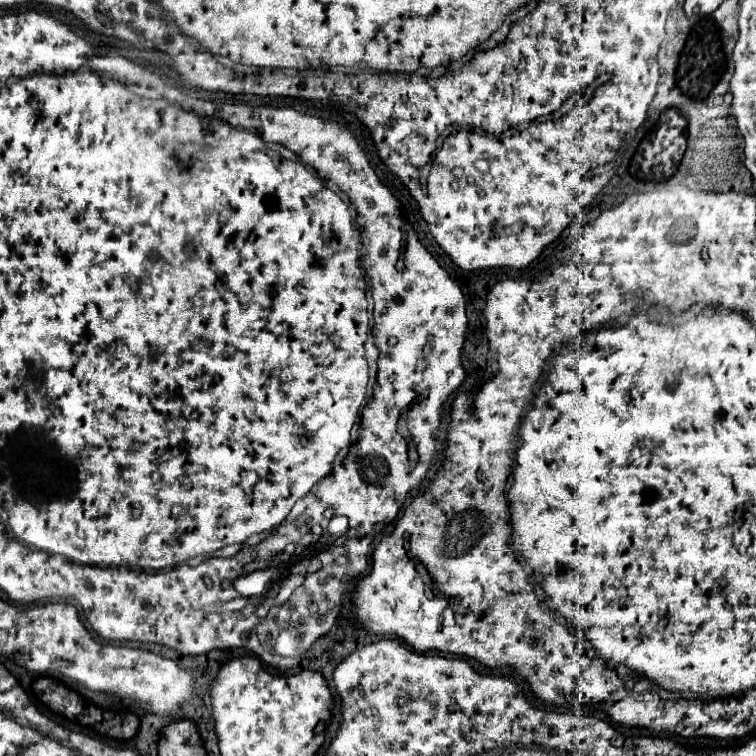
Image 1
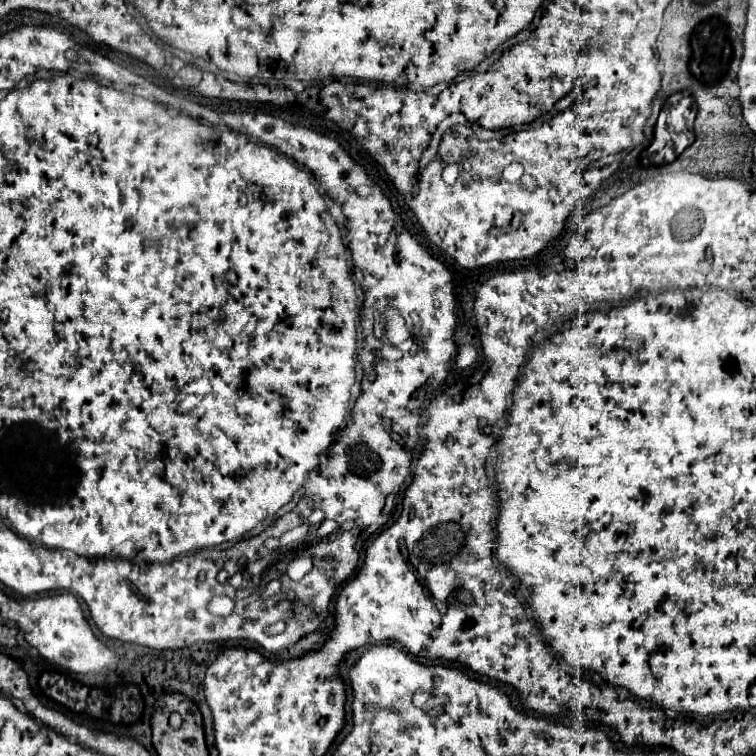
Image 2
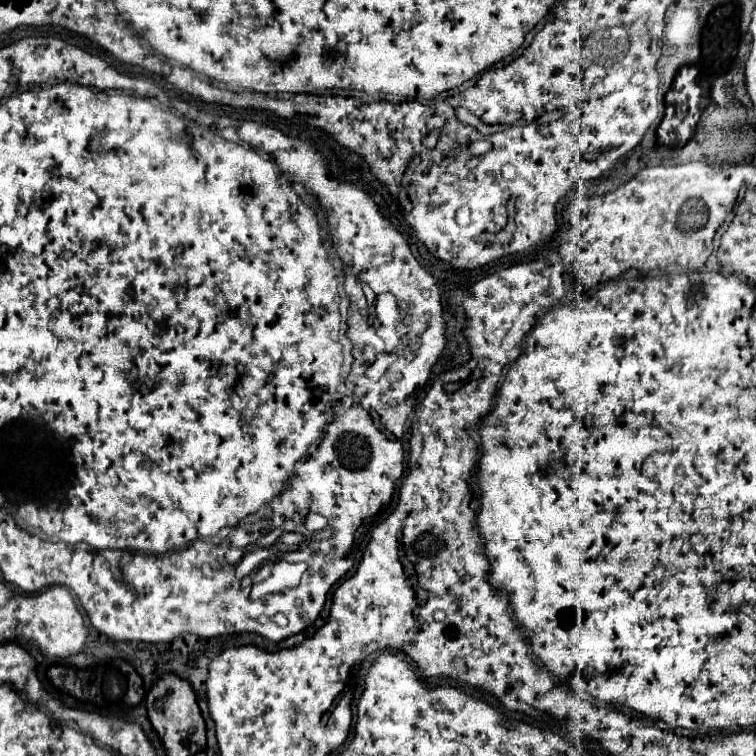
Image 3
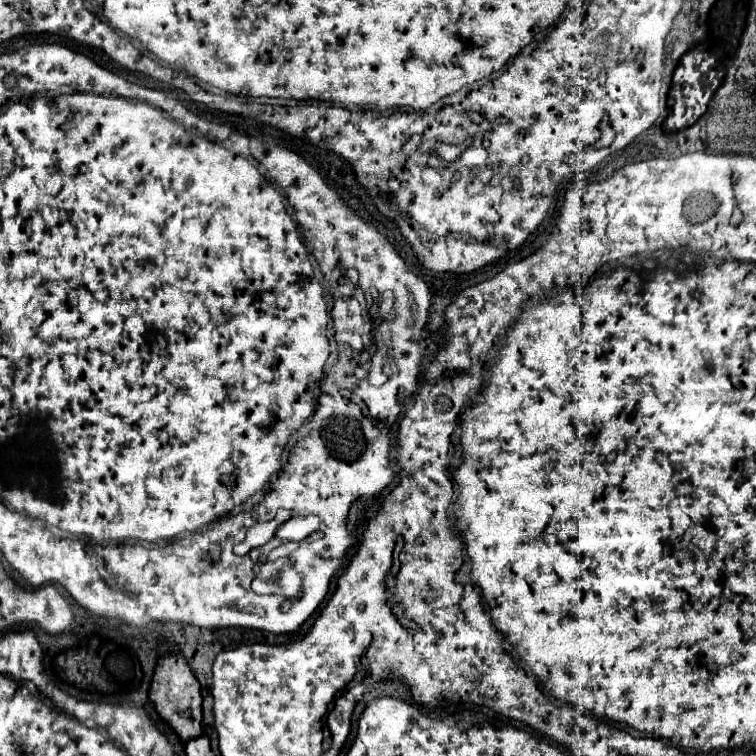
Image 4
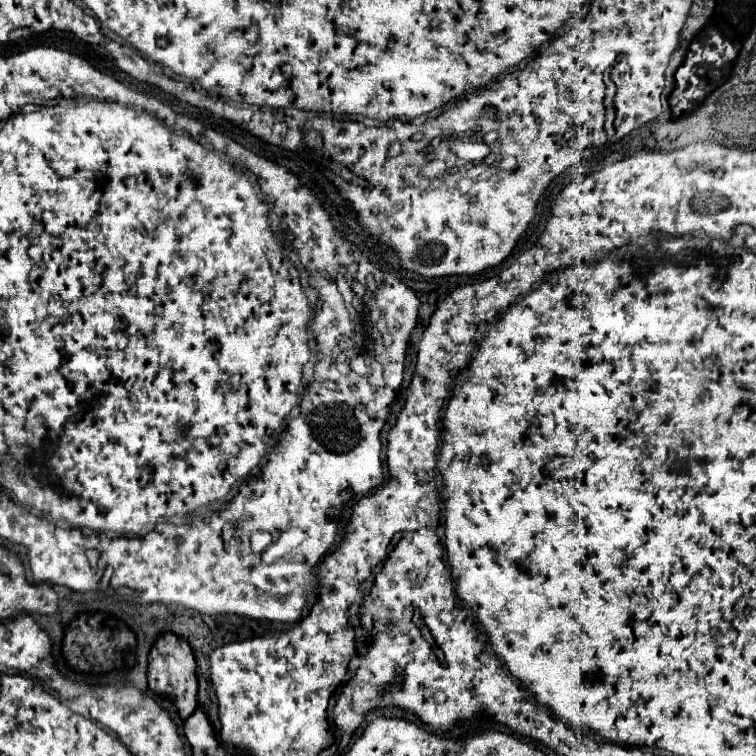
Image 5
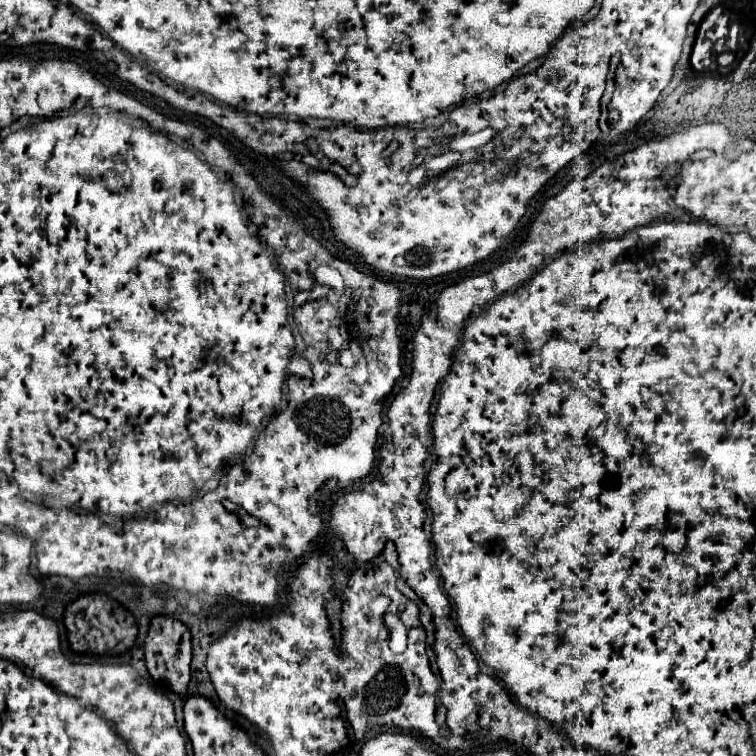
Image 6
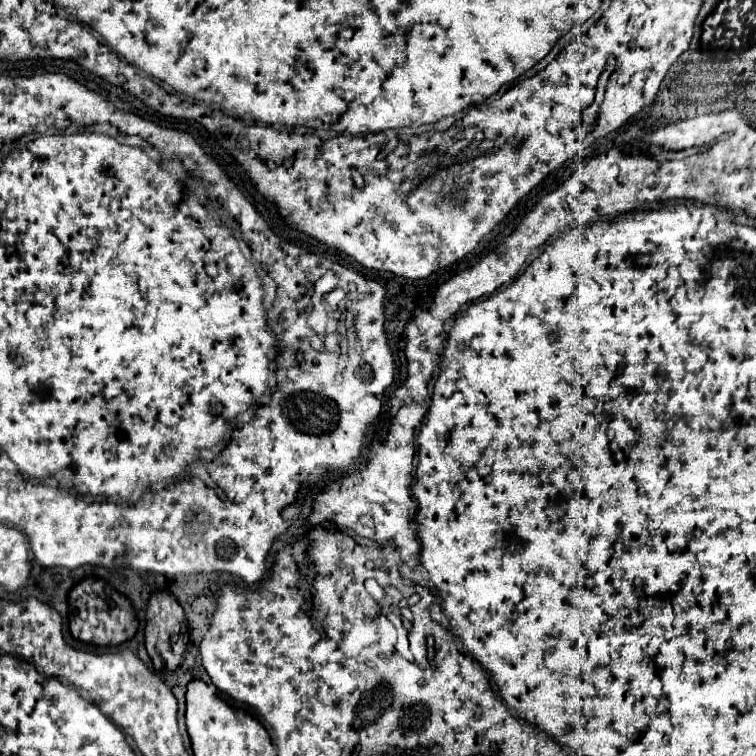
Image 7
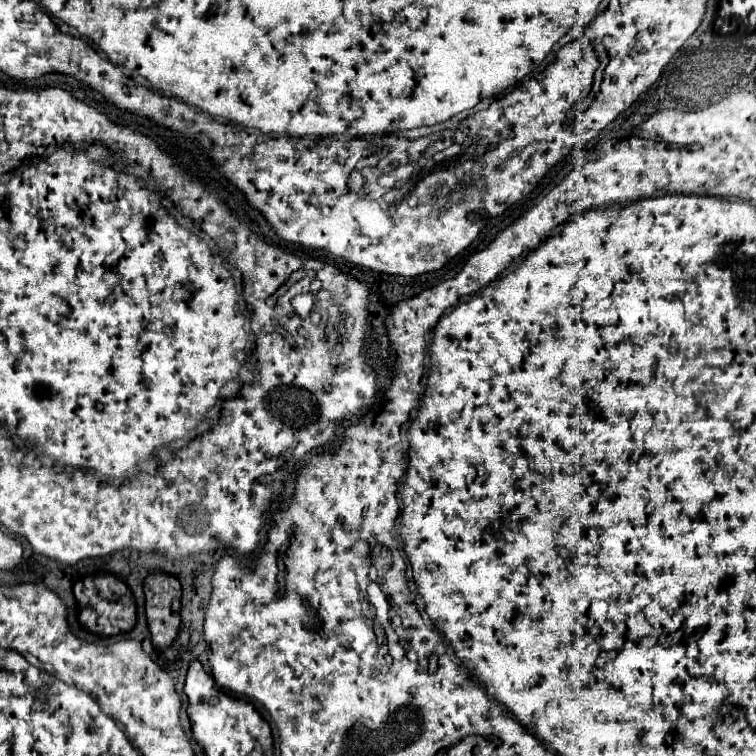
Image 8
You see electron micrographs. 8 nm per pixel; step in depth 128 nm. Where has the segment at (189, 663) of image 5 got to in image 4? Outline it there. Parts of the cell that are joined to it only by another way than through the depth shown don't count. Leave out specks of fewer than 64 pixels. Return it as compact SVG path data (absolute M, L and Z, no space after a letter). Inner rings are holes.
M168 654L168 656L160 658L160 662L154 670L154 678L152 678L148 698L154 704L158 716L168 726L172 726L172 730L176 732L176 736L184 744L192 738L202 736L202 694L200 694L200 684L194 678L192 670L188 668L186 660L180 654Z

